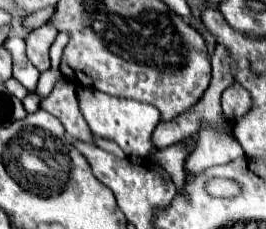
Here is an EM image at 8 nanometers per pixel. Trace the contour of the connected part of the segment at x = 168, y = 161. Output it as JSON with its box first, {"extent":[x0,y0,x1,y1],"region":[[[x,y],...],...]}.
{"extent":[151,143,189,192],"region":[[[183,143],[183,145],[171,145],[167,149],[159,149],[151,155],[151,161],[161,163],[167,169],[178,192],[183,190],[185,184],[183,161],[187,159],[187,149],[189,147],[185,147]]]}

